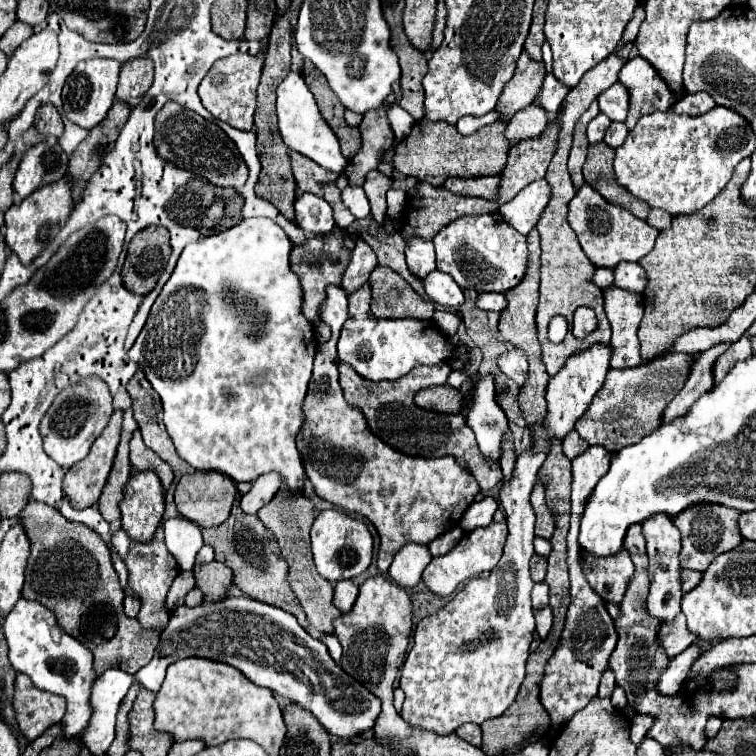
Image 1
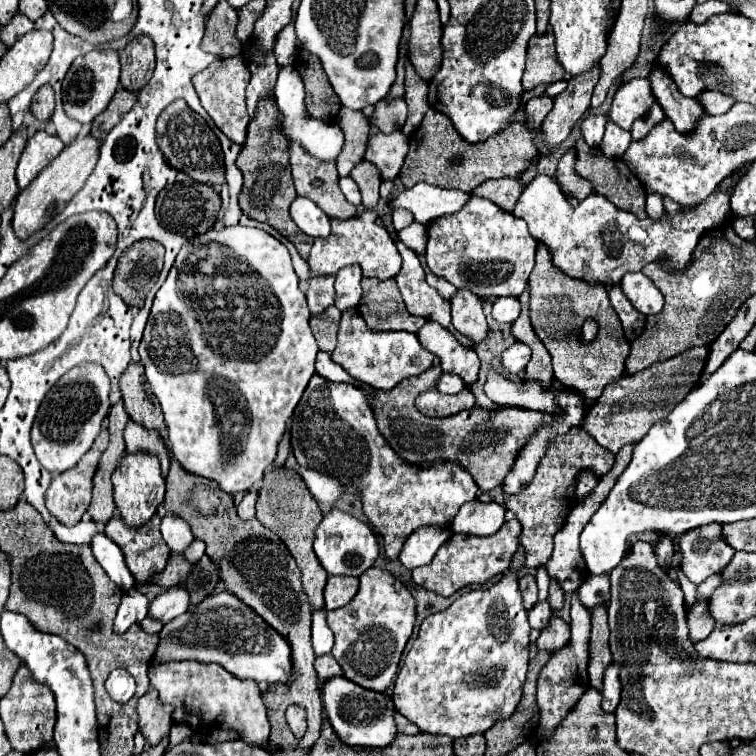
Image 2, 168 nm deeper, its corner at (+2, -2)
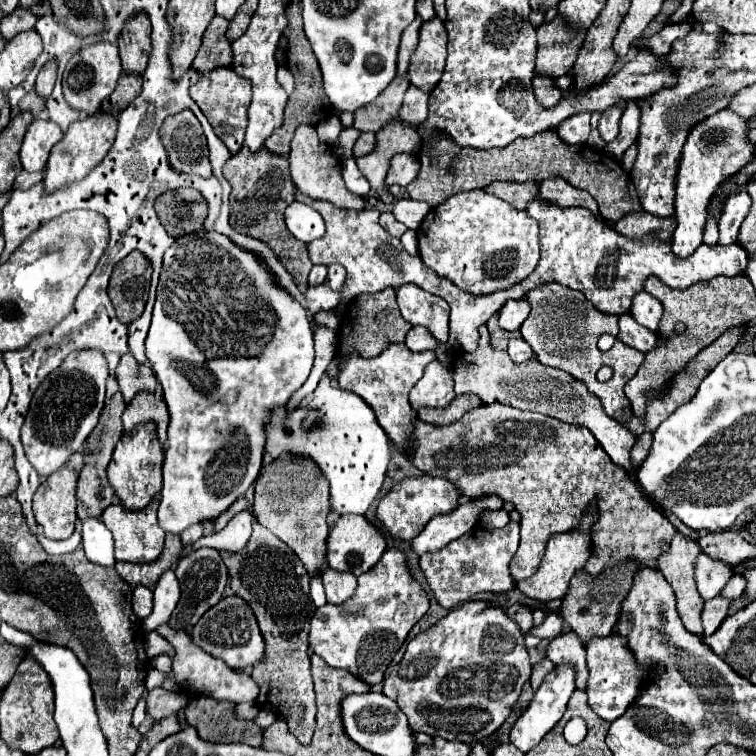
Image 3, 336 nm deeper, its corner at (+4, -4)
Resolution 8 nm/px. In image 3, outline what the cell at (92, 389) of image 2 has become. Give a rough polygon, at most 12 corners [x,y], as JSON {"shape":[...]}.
{"shape":[[77,350],[39,384],[21,428],[39,476],[81,450],[107,362]]}

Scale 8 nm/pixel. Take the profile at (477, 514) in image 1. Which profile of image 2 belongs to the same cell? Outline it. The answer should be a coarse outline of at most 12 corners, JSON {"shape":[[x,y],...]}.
{"shape":[[467,502],[453,534],[489,536],[503,526],[499,502]]}

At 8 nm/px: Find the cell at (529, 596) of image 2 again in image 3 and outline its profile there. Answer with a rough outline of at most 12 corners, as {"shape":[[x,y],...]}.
{"shape":[[527,606],[507,608],[509,618],[519,624],[523,634],[533,628],[533,616]]}

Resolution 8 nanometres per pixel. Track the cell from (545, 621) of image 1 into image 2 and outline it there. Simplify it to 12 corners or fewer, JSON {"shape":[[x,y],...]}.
{"shape":[[551,616],[537,638],[539,650],[555,652],[571,638],[569,624]]}

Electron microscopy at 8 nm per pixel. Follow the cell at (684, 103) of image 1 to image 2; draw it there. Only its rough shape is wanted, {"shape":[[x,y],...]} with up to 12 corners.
{"shape":[[701,92],[697,100],[707,114],[723,114],[733,100],[721,92]]}

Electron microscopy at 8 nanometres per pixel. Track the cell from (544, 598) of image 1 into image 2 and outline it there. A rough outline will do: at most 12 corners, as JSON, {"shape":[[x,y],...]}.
{"shape":[[537,602],[529,610],[531,628],[543,630],[551,618],[547,602]]}

